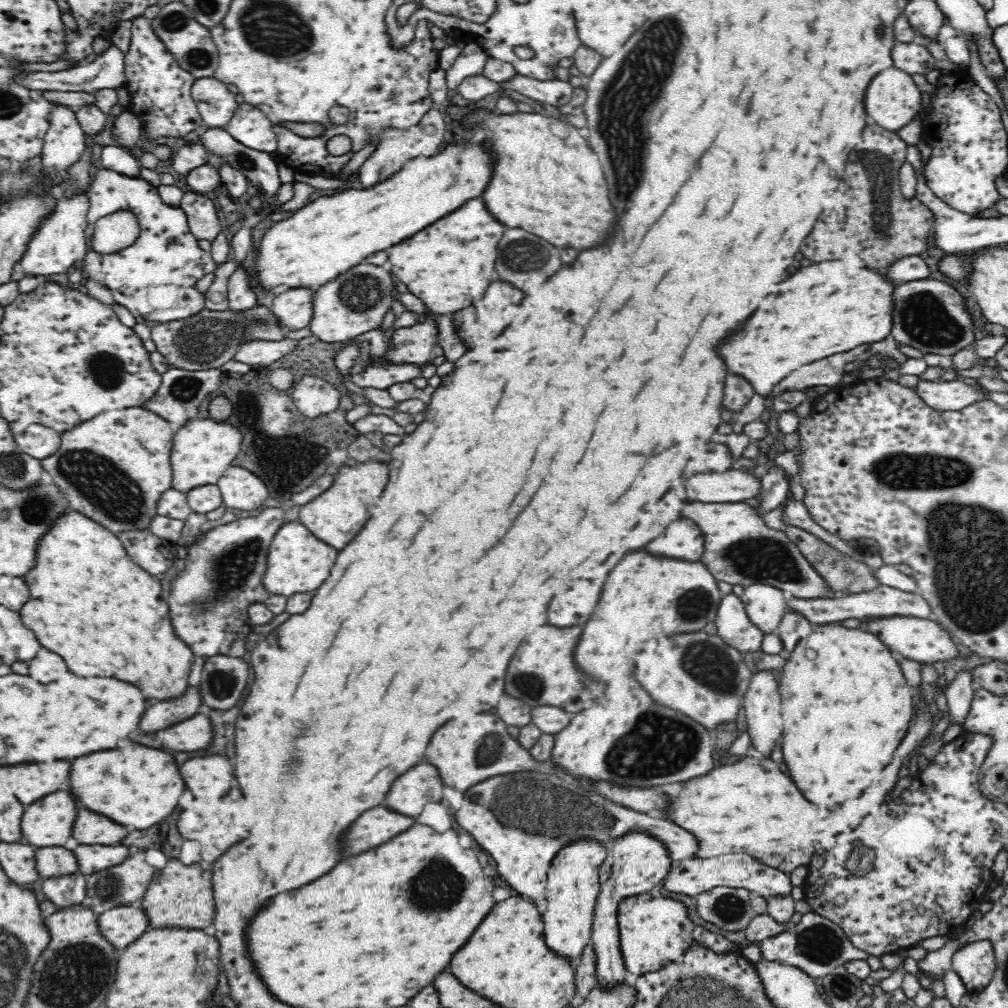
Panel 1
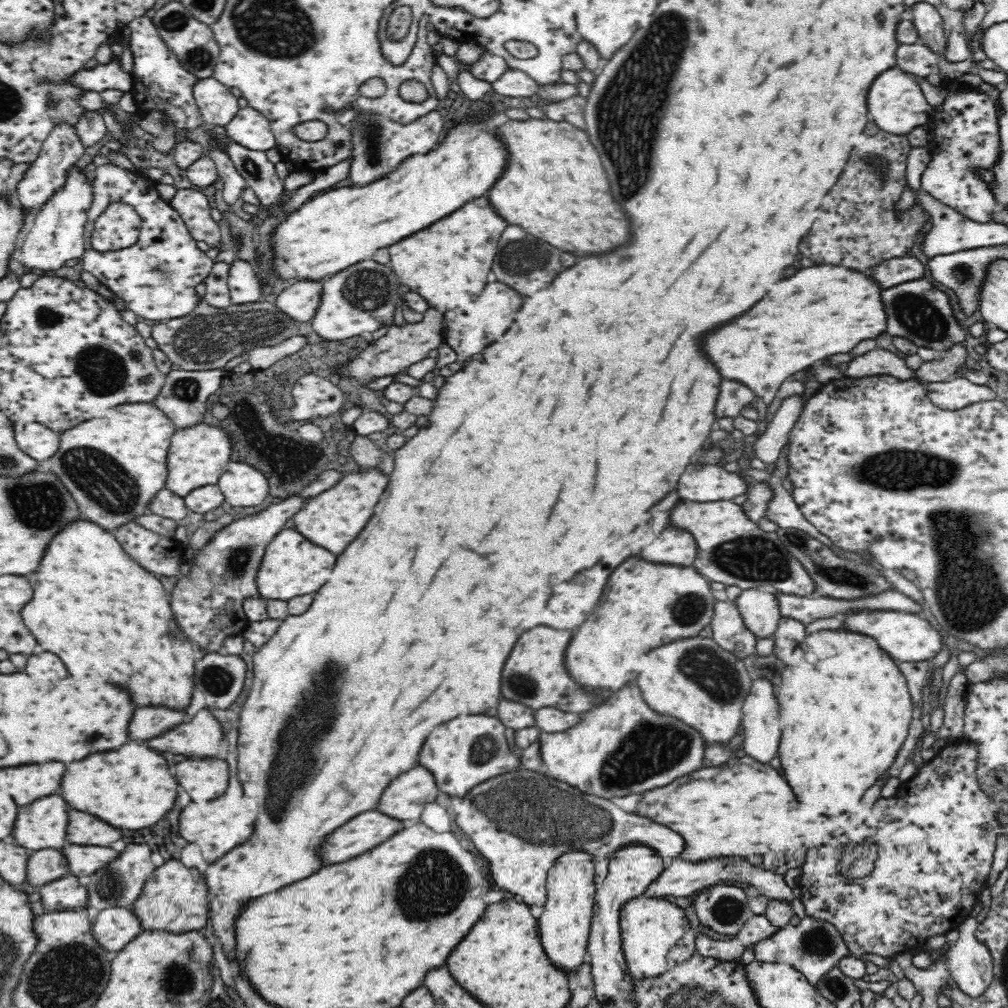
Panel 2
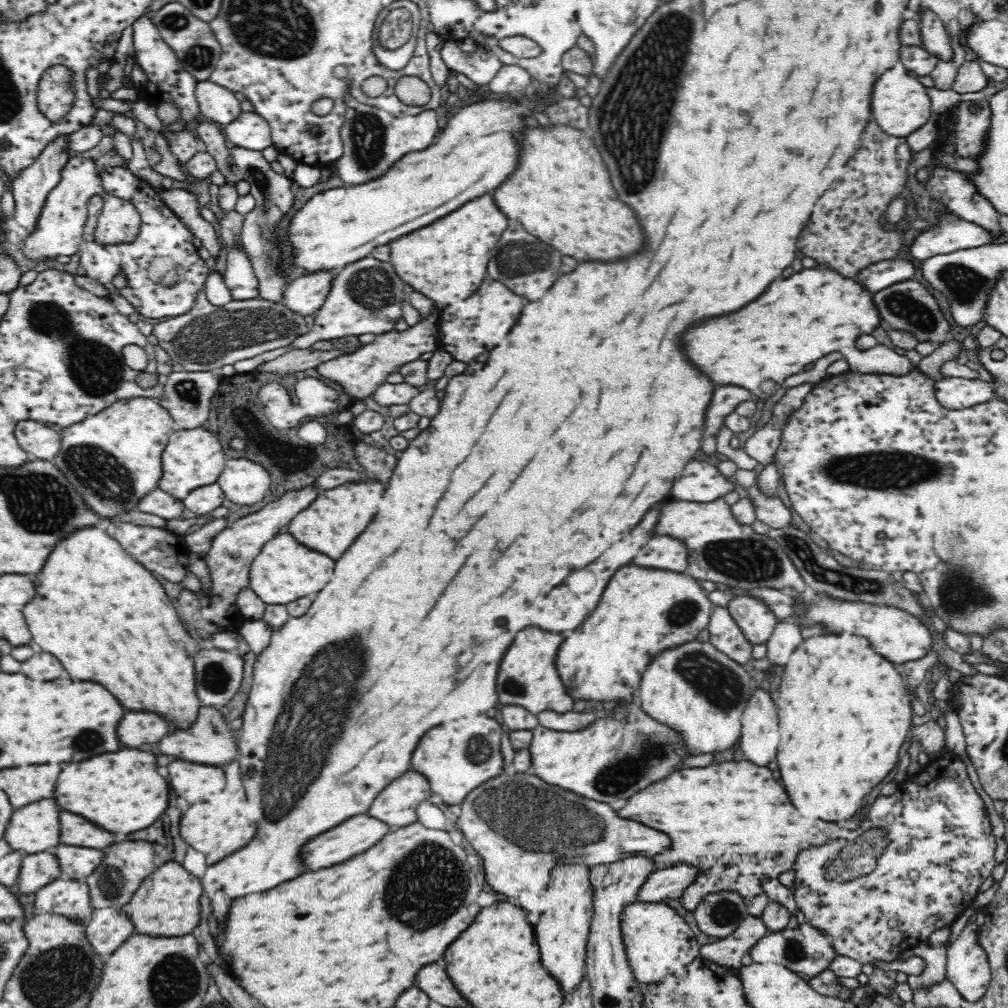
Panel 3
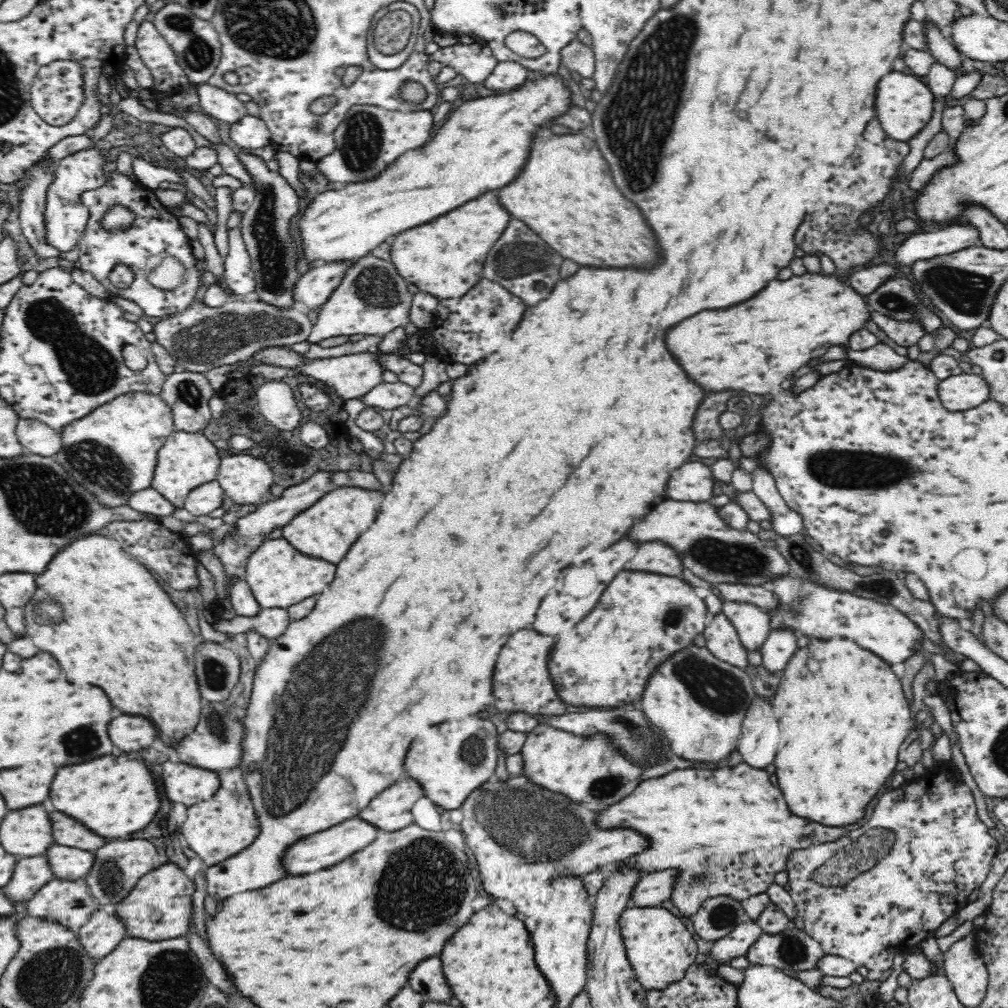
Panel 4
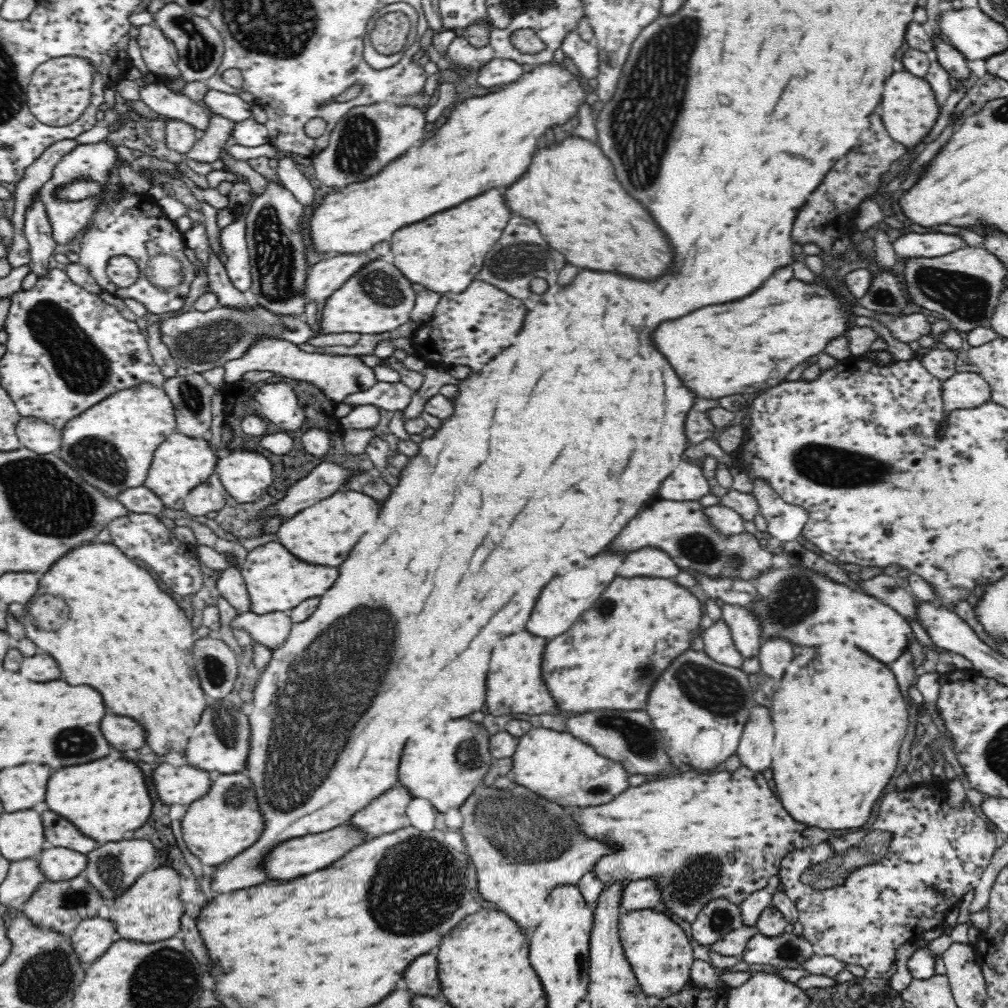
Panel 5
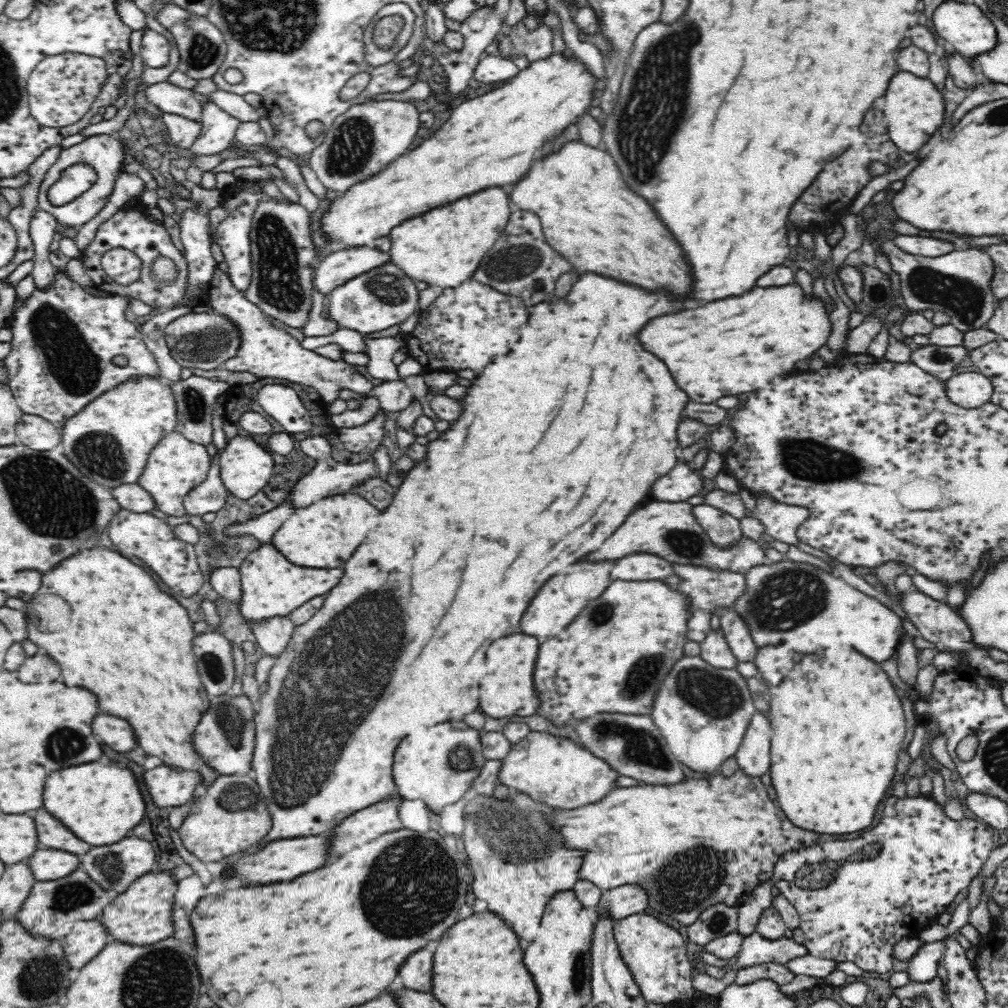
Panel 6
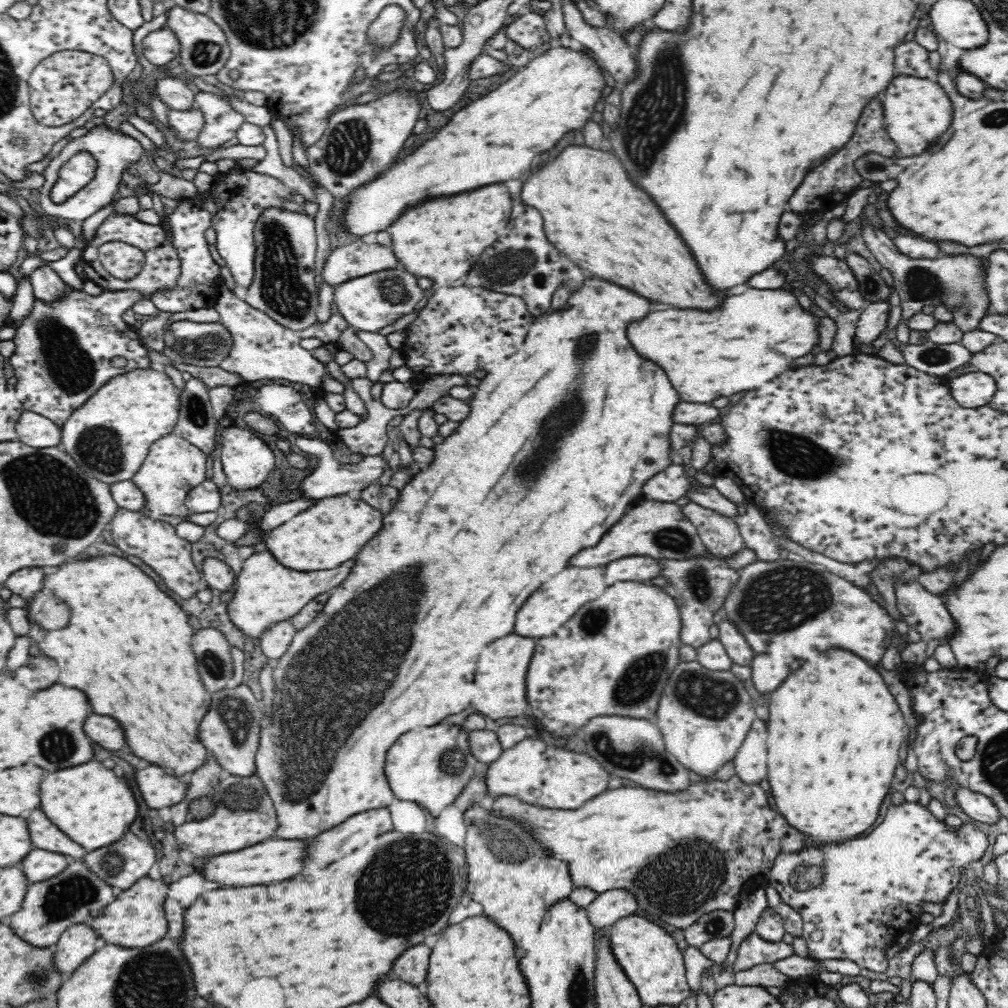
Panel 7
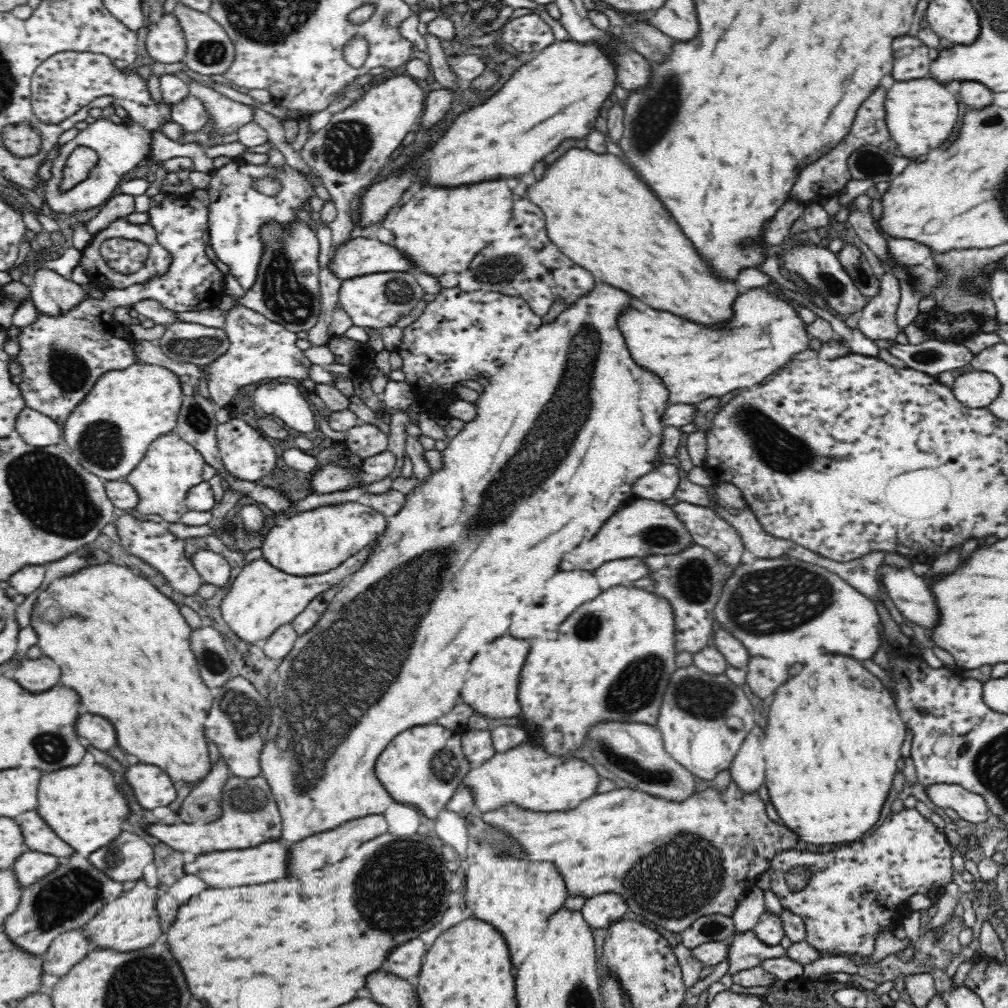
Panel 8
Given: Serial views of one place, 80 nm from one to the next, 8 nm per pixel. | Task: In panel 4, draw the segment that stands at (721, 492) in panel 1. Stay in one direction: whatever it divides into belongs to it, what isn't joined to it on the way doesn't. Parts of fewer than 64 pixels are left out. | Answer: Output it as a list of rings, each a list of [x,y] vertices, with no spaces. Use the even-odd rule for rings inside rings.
[[[698,461],[682,464],[668,480],[666,494],[672,500],[706,502],[717,492],[711,467]]]

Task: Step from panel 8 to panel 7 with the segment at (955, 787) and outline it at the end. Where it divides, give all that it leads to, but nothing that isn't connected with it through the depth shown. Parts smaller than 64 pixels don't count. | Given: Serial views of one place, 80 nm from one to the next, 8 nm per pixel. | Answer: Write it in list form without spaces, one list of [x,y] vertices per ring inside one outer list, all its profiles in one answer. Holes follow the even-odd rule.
[[[958,787],[955,792],[956,803],[962,813],[976,820],[978,825],[991,825],[1000,820],[999,811],[990,798],[964,787]]]

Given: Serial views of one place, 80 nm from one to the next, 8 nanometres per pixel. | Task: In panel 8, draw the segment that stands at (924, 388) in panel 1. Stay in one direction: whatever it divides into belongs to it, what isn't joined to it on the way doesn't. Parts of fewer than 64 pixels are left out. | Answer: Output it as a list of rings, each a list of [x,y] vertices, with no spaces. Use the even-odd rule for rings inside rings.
[[[972,371],[955,378],[951,390],[965,407],[988,408],[1000,396],[1001,385],[991,372]]]

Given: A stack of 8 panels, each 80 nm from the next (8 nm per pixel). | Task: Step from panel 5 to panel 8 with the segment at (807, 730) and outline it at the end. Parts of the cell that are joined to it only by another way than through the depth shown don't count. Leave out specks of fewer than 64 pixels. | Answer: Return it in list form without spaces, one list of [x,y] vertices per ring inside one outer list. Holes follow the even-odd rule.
[[[822,656],[818,666],[814,668],[804,668],[804,672],[800,672],[798,676],[790,678],[786,684],[782,684],[772,700],[770,706],[770,714],[768,714],[768,726],[766,726],[766,736],[762,740],[762,751],[766,752],[763,758],[766,760],[766,788],[770,792],[770,800],[778,812],[778,816],[782,816],[782,822],[786,824],[793,833],[796,832],[799,840],[804,840],[807,844],[840,844],[840,842],[854,842],[860,840],[868,830],[874,828],[874,824],[880,820],[880,812],[882,806],[892,787],[892,778],[896,774],[896,764],[900,760],[900,748],[904,744],[904,734],[906,734],[906,725],[900,720],[898,708],[890,696],[888,690],[884,690],[884,684],[878,680],[876,676],[872,676],[858,660],[850,658],[850,656]]]

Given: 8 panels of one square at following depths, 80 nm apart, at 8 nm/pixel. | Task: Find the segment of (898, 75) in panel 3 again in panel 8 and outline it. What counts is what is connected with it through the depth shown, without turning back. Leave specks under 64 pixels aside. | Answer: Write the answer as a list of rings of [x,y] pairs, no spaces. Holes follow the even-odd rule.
[[[934,78],[894,82],[886,96],[886,122],[889,133],[903,156],[922,156],[946,142],[958,122],[958,103],[958,97]]]

